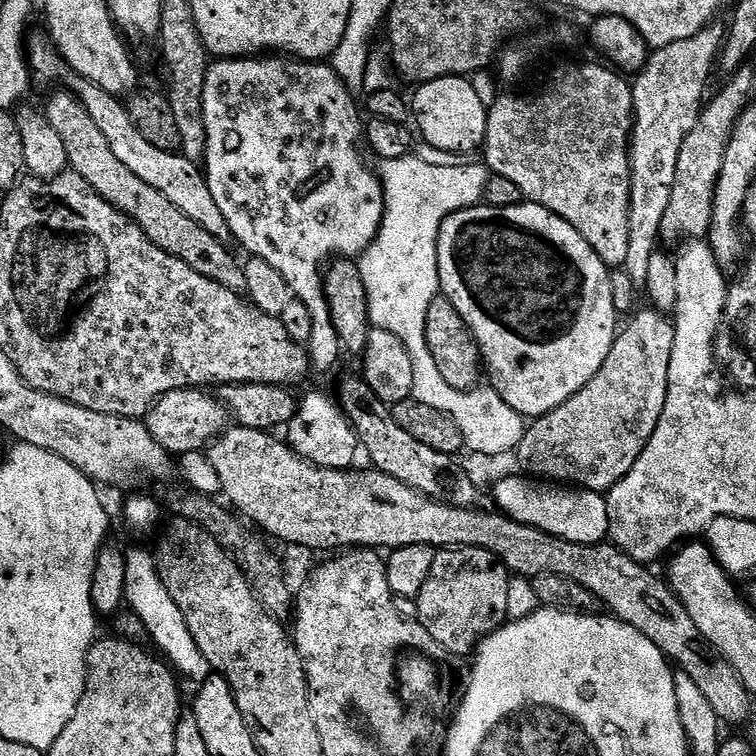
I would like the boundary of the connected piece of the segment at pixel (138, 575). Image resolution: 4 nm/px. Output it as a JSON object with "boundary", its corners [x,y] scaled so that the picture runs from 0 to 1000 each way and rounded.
{"boundary":[[[180,725],[165,734],[167,770],[164,771],[164,792],[168,803],[190,825],[190,836],[204,851],[212,856],[210,866],[245,901],[259,899],[267,902],[278,892],[272,870],[267,870],[267,862],[262,860],[262,849],[251,839],[251,828],[246,828],[246,817],[235,802],[230,802],[230,791],[225,791],[225,780],[214,775],[214,765],[206,753],[206,737],[200,729],[189,730]]]}

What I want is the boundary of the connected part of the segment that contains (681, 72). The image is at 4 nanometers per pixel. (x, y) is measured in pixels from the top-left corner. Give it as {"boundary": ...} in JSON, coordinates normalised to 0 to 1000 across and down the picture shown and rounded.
{"boundary":[[[943,29],[930,37],[918,50],[892,56],[880,63],[869,63],[858,73],[856,85],[847,91],[836,111],[836,183],[831,193],[833,214],[833,327],[823,356],[833,365],[841,384],[854,382],[854,366],[860,341],[870,332],[876,287],[885,271],[886,251],[890,250],[892,230],[896,229],[897,204],[902,200],[902,188],[923,161],[926,144],[933,136],[931,115],[937,111],[937,99],[942,85],[948,83],[952,65],[958,62],[960,46],[956,36]]]}

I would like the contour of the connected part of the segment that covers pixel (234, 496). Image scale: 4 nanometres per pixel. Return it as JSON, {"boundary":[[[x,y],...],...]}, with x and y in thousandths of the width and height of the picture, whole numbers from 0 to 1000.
{"boundary":[[[307,563],[292,571],[272,593],[278,616],[283,616],[283,623],[288,626],[295,660],[329,694],[340,693],[333,696],[343,700],[351,710],[361,709],[376,720],[393,720],[397,725],[444,725],[439,728],[517,728],[532,722],[569,722],[578,728],[636,725],[653,731],[669,747],[673,758],[694,765],[712,759],[738,759],[738,765],[754,765],[765,770],[765,775],[775,775],[780,786],[790,788],[813,819],[839,828],[839,833],[860,844],[860,849],[865,849],[865,854],[870,854],[870,860],[876,860],[876,865],[882,868],[898,888],[913,892],[913,897],[918,897],[918,903],[929,911],[929,918],[934,918],[944,944],[950,944],[950,950],[959,959],[979,958],[993,944],[996,917],[987,913],[976,890],[933,851],[923,828],[918,828],[918,817],[913,817],[913,812],[905,806],[905,798],[874,763],[873,769],[861,757],[861,750],[833,738],[813,720],[798,717],[771,721],[767,717],[751,717],[743,710],[720,705],[706,696],[680,689],[656,675],[630,677],[631,675],[624,672],[602,672],[549,651],[542,643],[526,638],[526,632],[516,632],[516,627],[509,624],[427,619],[401,608],[374,581],[364,582],[362,578],[360,571]]]}

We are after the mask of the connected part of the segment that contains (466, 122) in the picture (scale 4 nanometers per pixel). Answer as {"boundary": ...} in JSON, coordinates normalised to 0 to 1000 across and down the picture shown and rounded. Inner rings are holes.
{"boundary":[[[586,101],[585,103],[579,103],[578,106],[563,106],[560,107],[554,112],[556,116],[550,122],[550,128],[544,128],[542,132],[542,148],[544,152],[548,155],[548,164],[550,159],[550,169],[549,173],[554,176],[553,173],[557,175],[558,179],[558,185],[563,189],[567,189],[569,193],[577,193],[579,194],[581,198],[590,198],[590,200],[598,200],[598,201],[616,201],[616,200],[624,200],[630,201],[631,197],[639,192],[640,184],[643,183],[643,167],[646,165],[646,144],[647,139],[643,136],[640,138],[640,132],[638,128],[635,128],[635,122],[632,118],[628,116],[627,112],[624,112],[626,107],[623,104],[611,102],[611,101]]]}

